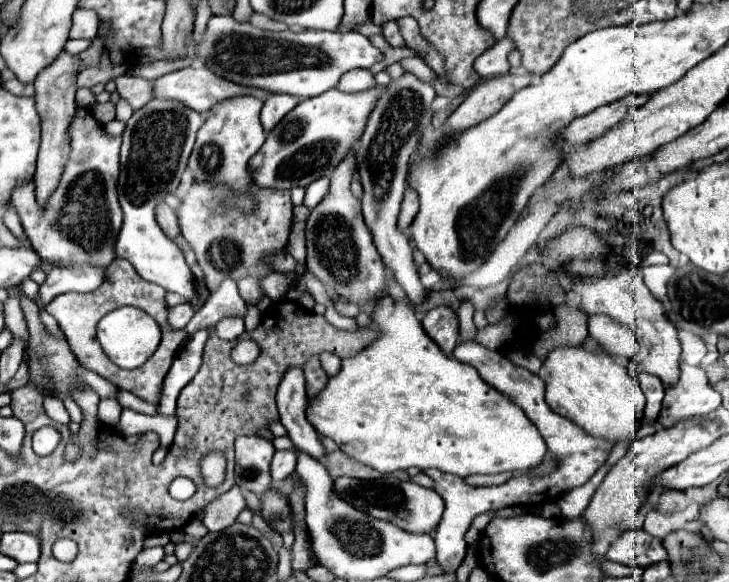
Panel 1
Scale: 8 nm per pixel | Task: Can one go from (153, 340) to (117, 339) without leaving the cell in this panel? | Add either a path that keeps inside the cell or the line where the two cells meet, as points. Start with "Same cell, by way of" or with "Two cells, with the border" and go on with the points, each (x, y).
Same cell, by way of (135, 335)

